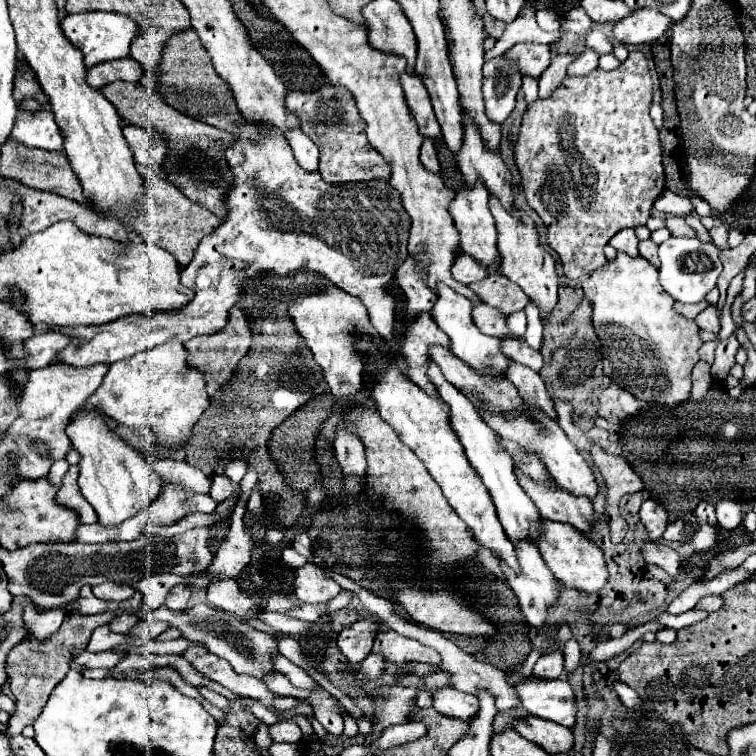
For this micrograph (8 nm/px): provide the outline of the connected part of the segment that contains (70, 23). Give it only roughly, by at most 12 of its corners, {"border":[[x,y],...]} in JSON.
{"border":[[65,15],[61,29],[85,67],[129,57],[133,19]]}

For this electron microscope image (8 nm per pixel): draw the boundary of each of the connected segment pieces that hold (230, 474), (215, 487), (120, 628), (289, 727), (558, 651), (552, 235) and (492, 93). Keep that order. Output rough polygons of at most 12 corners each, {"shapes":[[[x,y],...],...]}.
{"shapes":[[[235,460],[226,465],[225,474],[235,485],[247,472],[247,464]],[[213,477],[209,495],[217,503],[239,493],[227,477]],[[119,615],[109,621],[113,633],[129,633],[139,619],[135,615]],[[292,720],[269,726],[277,743],[299,743],[300,727]],[[563,649],[545,653],[533,667],[535,677],[561,677]],[[631,51],[523,115],[515,163],[569,279],[665,189]],[[505,57],[483,65],[489,121],[503,123],[515,107],[521,73]]]}

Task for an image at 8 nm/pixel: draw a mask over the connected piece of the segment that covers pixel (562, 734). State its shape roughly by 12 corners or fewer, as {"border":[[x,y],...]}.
{"border":[[529,715],[513,729],[547,753],[567,753],[569,727]]}

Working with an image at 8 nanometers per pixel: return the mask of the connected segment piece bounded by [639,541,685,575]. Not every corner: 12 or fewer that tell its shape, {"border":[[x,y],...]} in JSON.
{"border":[[645,543],[639,549],[647,565],[669,575],[685,561],[667,545]]}

